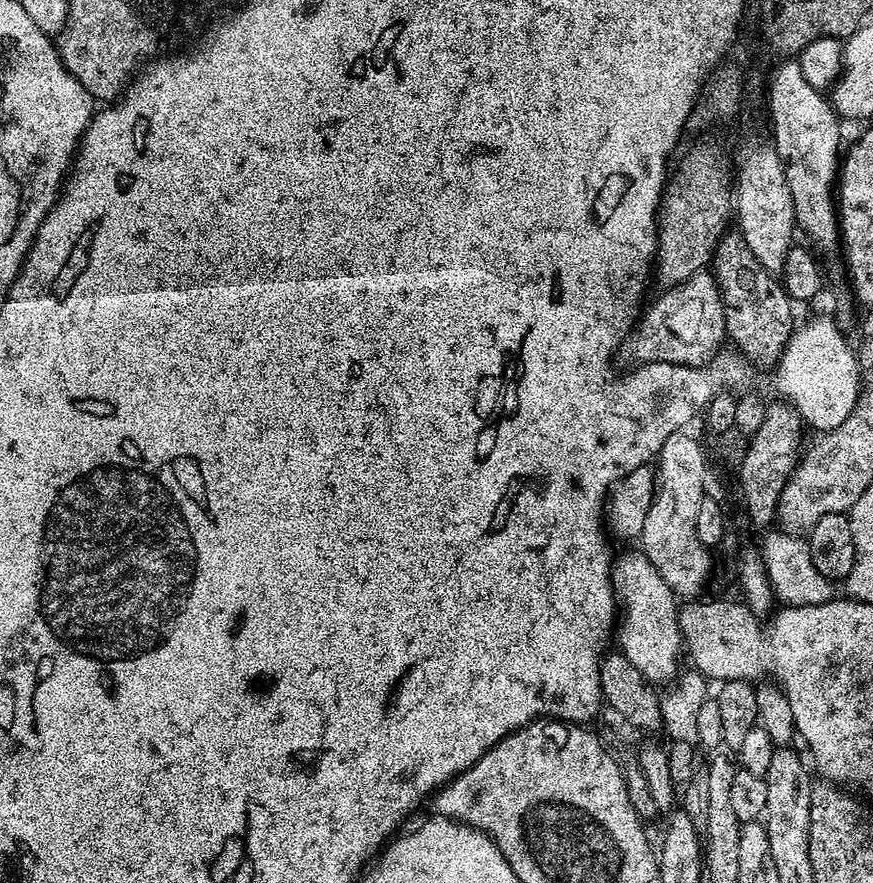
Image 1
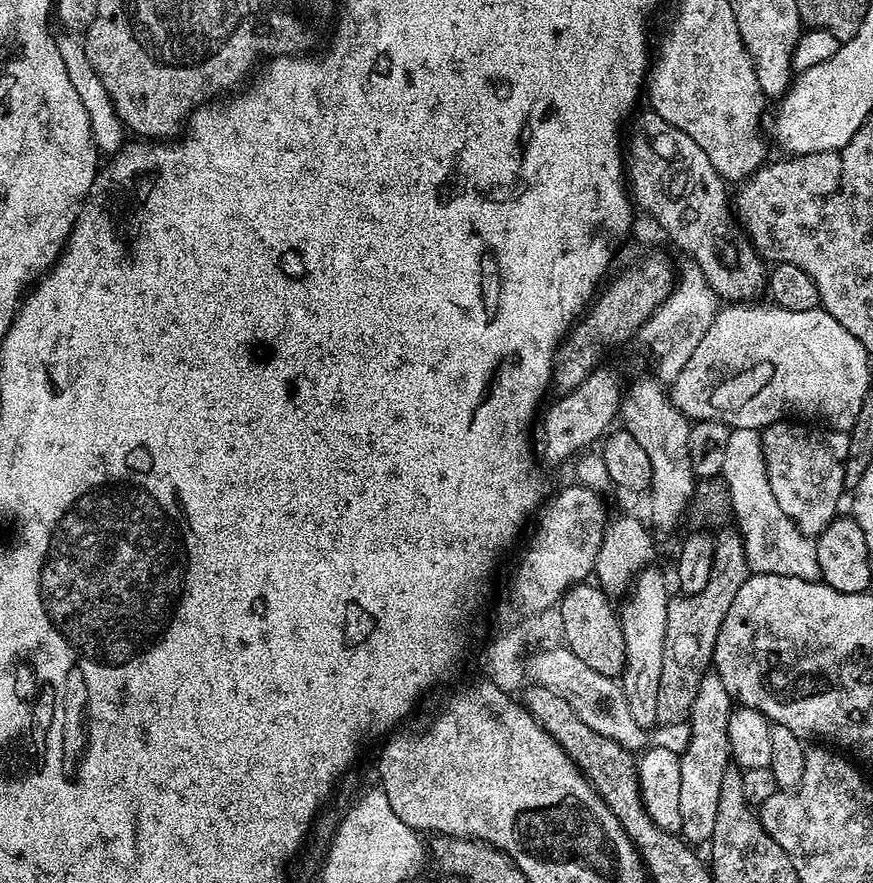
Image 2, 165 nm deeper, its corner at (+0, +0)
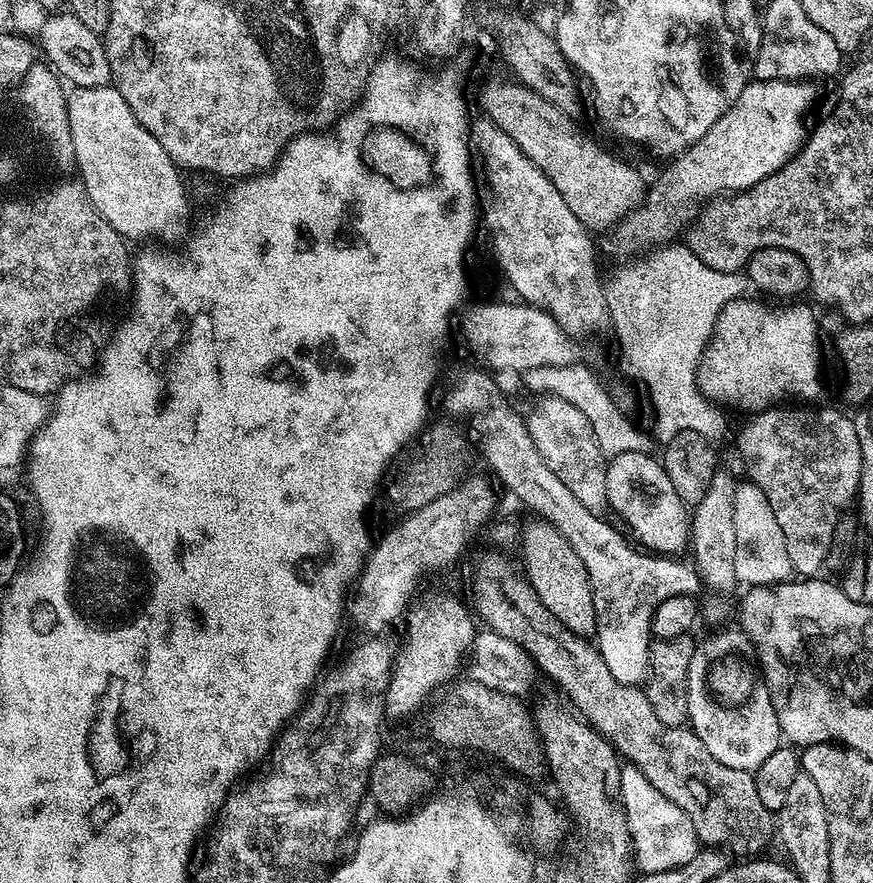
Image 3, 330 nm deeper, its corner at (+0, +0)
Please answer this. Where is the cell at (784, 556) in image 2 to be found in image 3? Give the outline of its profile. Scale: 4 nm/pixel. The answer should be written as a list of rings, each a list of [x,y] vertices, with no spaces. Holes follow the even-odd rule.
[[[751,482],[737,483],[733,494],[734,531],[737,549],[734,571],[737,581],[744,586],[783,584],[793,579],[792,563],[786,554],[786,538],[782,538],[782,526],[766,502],[766,494]]]

